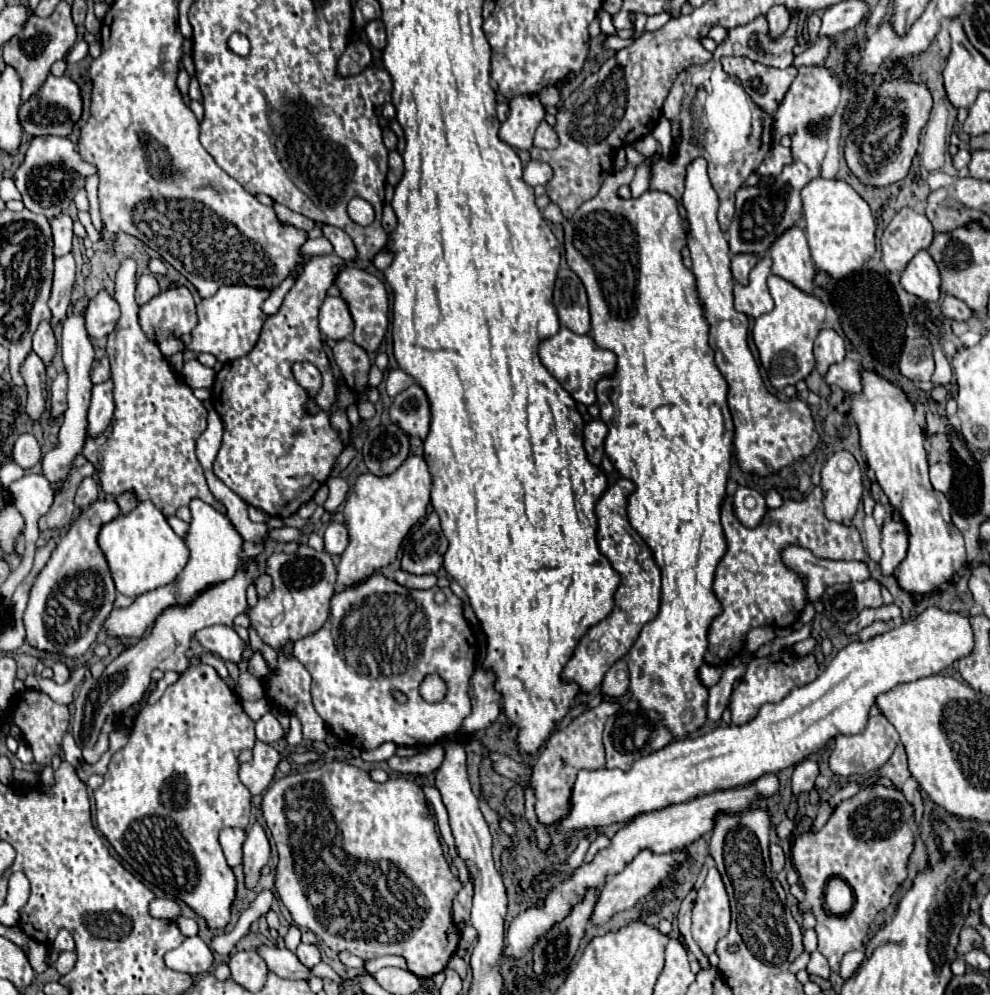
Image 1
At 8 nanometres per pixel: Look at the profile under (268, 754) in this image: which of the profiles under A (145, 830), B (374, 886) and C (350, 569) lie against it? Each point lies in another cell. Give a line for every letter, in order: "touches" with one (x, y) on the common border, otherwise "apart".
A: touches (242, 782)
B: touches (270, 785)
C: apart

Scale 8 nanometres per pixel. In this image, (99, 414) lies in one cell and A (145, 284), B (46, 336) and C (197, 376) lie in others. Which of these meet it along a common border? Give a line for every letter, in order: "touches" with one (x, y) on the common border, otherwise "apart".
A: apart
B: apart
C: apart

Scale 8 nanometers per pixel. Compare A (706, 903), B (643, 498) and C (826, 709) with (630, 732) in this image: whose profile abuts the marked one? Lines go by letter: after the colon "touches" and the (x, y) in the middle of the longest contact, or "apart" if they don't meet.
A: apart
B: touches (658, 711)
C: touches (638, 758)

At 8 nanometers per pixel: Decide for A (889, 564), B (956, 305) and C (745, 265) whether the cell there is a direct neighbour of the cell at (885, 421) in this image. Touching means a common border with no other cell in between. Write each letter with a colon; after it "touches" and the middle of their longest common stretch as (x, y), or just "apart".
A: touches (907, 545)
B: apart
C: apart

